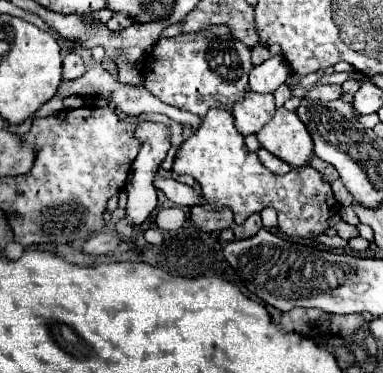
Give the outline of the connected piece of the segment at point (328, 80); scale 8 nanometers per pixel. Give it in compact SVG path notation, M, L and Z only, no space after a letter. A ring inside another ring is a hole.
M352 71L341 73L334 72L330 75L323 74L322 76L319 77L319 83L321 83L322 85L336 84L341 86L345 81L349 79L355 79L360 81L361 73L358 71Z

